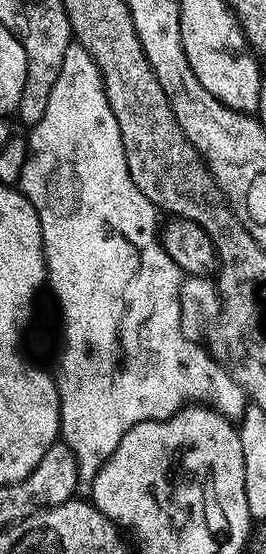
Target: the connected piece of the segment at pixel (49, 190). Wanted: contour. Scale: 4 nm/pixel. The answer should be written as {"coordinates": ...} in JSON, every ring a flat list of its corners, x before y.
{"coordinates":[[73,42,71,46,66,50,66,58,62,62,62,70,58,74,58,82,54,82,54,90,50,90,50,98,46,102,46,110,42,114,42,118,37,124,31,125,30,132,32,136,27,137,28,142,28,156,25,158,25,164,21,168,20,178,18,181,18,191,24,195,26,199,34,199,36,202,36,208,44,216,44,241,46,241,46,248,50,252,50,258,52,260,52,283,58,290,62,290,65,296,70,297,70,304,64,309,64,316,66,318,66,333,67,333,67,354,63,356,63,365,61,367,60,386,61,393,64,397,64,430,65,433,61,436,62,442,66,445,69,451,72,452,73,458,76,460,76,479,81,485,91,485,92,479,98,474,98,470,104,463,110,458,110,454,114,454,114,450,118,450,118,442,122,442,122,438,131,428,133,428,138,422,143,420,168,420,175,412,179,412,182,408,188,405,207,406,213,412,220,412,225,419,236,422,244,415,244,409,246,407,246,397,242,386,238,386,238,382,234,382,234,378,230,378,230,374,220,364,216,364,212,361,212,357,208,354,208,349,201,346,199,343,191,341,190,338,183,336,182,326,180,325,180,310,179,310,179,290,178,285,182,278,182,269,175,259,160,245,160,239,158,237,157,229,148,228,144,232,144,224,140,220,150,220,154,214,157,213,157,207,155,204,151,204,147,198,138,190,138,186,134,186,134,182,130,178,128,173,128,167,126,166,126,154,124,153,124,147,122,146,122,138,120,137,120,131,118,130,118,122,114,118,114,110,110,110,110,102,108,101,108,95,104,92,104,77,100,74,100,67,97,66,95,61,92,60,92,55,81,45,79,42]]}

